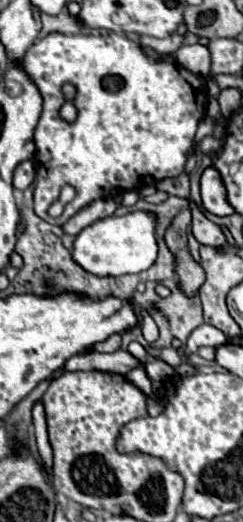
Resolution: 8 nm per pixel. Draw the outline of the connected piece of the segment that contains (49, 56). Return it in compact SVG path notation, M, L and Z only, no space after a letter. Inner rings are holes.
M48 34L46 38L42 38L38 44L32 44L28 50L26 50L26 56L22 60L24 64L24 70L30 74L30 78L36 82L42 98L44 98L44 110L42 110L42 116L40 116L40 122L36 126L36 132L34 132L34 142L36 142L36 188L34 188L34 210L36 214L50 222L50 224L58 224L62 226L70 216L74 216L80 208L84 208L88 202L96 200L96 198L104 198L104 196L110 196L112 190L140 190L148 184L156 184L158 180L162 178L176 178L184 172L184 164L186 164L186 158L188 158L188 150L192 148L192 142L194 142L194 134L196 134L196 128L198 128L198 122L204 118L206 114L206 86L204 86L204 80L198 76L198 74L192 74L190 70L186 70L184 66L180 66L174 56L170 58L162 58L162 60L152 60L148 58L140 44L138 42L132 42L128 40L126 36L118 36L118 34L78 34L78 36L68 36L68 34ZM64 84L72 84L76 88L76 96L74 96L74 106L78 110L78 116L74 122L66 122L62 116L60 116L60 108L62 104L66 102L64 98L64 92L62 92L62 86ZM64 184L72 184L76 188L76 198L72 202L68 202L64 206L64 212L62 216L58 218L52 218L48 214L48 208L58 200L60 196L60 188Z

